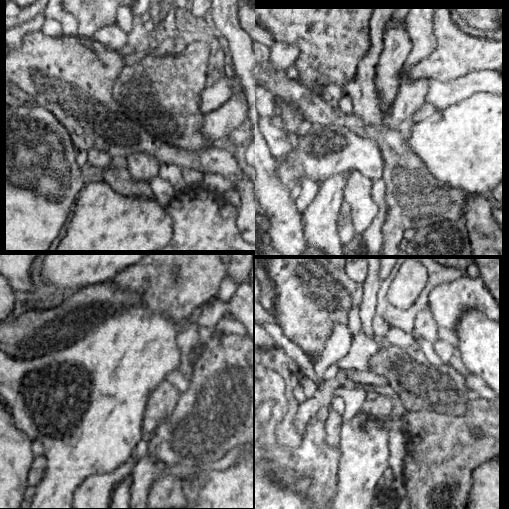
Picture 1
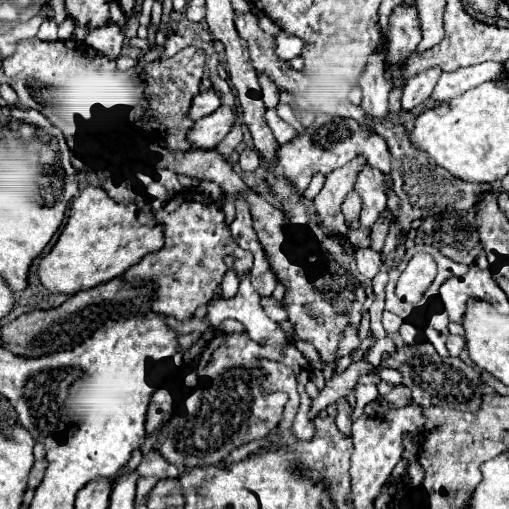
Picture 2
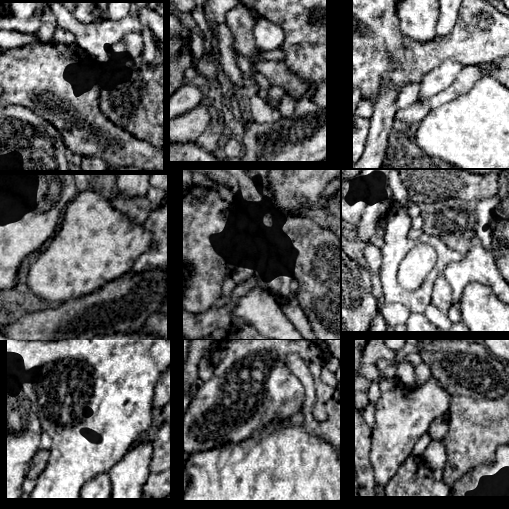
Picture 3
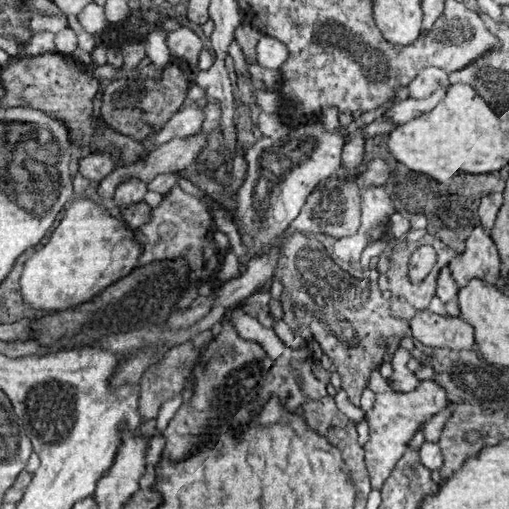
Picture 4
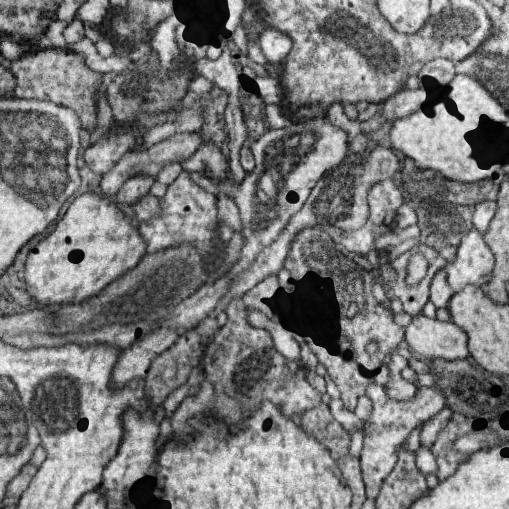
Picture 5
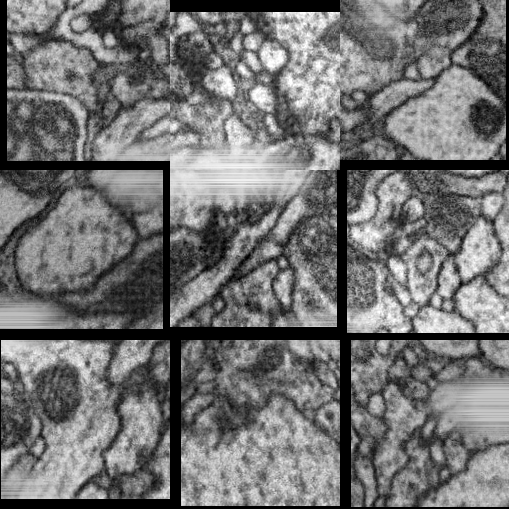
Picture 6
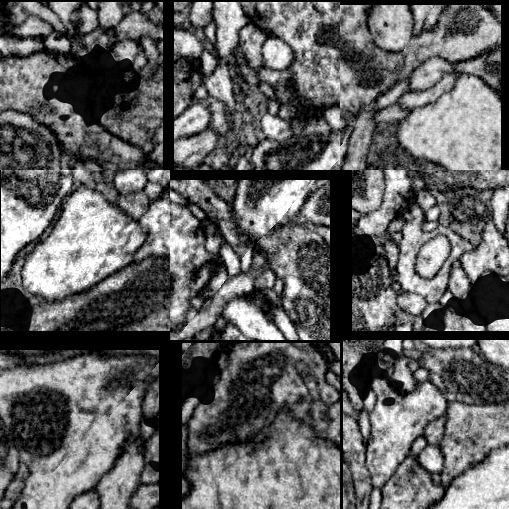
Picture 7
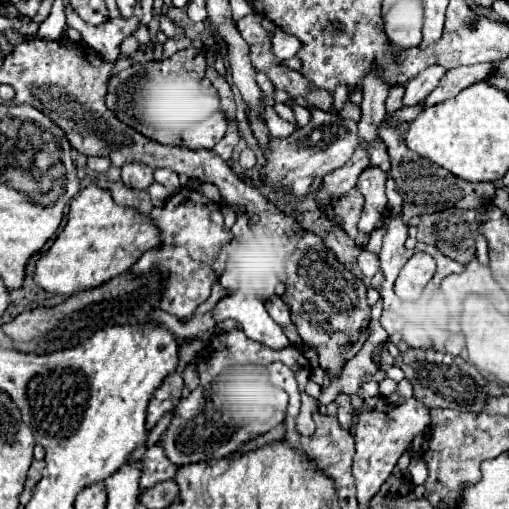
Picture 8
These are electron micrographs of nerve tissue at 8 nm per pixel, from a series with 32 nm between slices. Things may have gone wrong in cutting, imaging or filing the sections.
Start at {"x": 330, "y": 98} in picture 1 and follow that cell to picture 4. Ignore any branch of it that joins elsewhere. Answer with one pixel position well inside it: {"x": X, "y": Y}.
{"x": 331, "y": 118}

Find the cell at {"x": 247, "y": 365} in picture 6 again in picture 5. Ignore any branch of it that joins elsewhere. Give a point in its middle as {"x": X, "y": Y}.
{"x": 242, "y": 366}

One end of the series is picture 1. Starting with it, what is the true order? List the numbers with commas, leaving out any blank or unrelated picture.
1, 2, 8, 3, 7, 4, 5, 6

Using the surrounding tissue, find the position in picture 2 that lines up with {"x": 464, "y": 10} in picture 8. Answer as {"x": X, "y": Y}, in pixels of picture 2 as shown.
{"x": 464, "y": 10}

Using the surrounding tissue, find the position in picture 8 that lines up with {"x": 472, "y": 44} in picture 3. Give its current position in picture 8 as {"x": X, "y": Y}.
{"x": 459, "y": 46}

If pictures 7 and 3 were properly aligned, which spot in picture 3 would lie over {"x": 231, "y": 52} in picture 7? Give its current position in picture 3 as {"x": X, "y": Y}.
{"x": 219, "y": 34}

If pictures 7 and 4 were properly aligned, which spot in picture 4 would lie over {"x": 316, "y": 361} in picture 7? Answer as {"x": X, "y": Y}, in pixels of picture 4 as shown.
{"x": 303, "y": 357}

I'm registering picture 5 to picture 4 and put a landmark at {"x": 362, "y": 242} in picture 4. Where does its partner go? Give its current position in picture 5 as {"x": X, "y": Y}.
{"x": 368, "y": 234}

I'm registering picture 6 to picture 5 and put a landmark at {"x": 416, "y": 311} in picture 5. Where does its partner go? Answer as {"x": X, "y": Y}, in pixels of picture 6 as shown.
{"x": 423, "y": 304}

